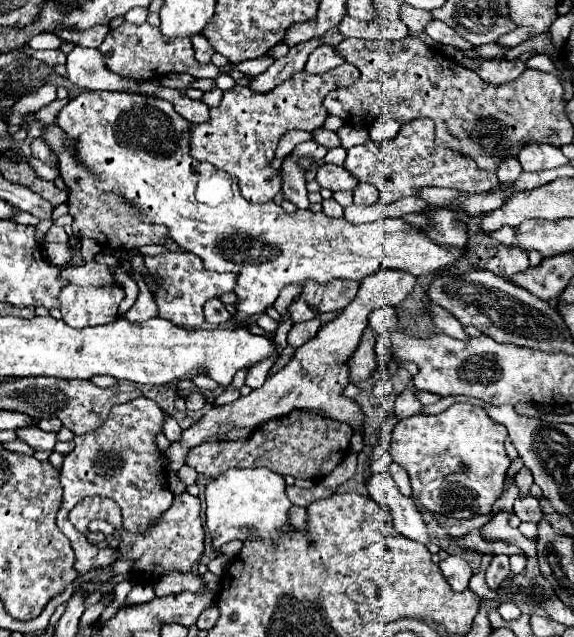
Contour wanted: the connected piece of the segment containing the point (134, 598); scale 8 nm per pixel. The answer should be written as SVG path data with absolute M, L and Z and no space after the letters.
M137 582L133 586L133 590L127 594L127 604L139 604L139 602L149 602L153 600L155 594L153 594L153 588L145 582Z

